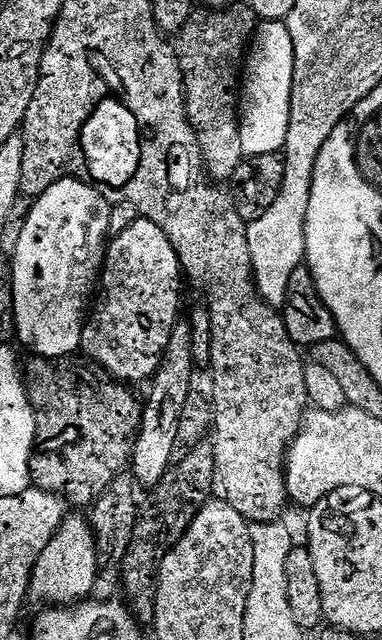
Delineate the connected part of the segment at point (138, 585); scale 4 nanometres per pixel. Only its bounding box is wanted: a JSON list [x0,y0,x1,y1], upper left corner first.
[122,446,218,620]

